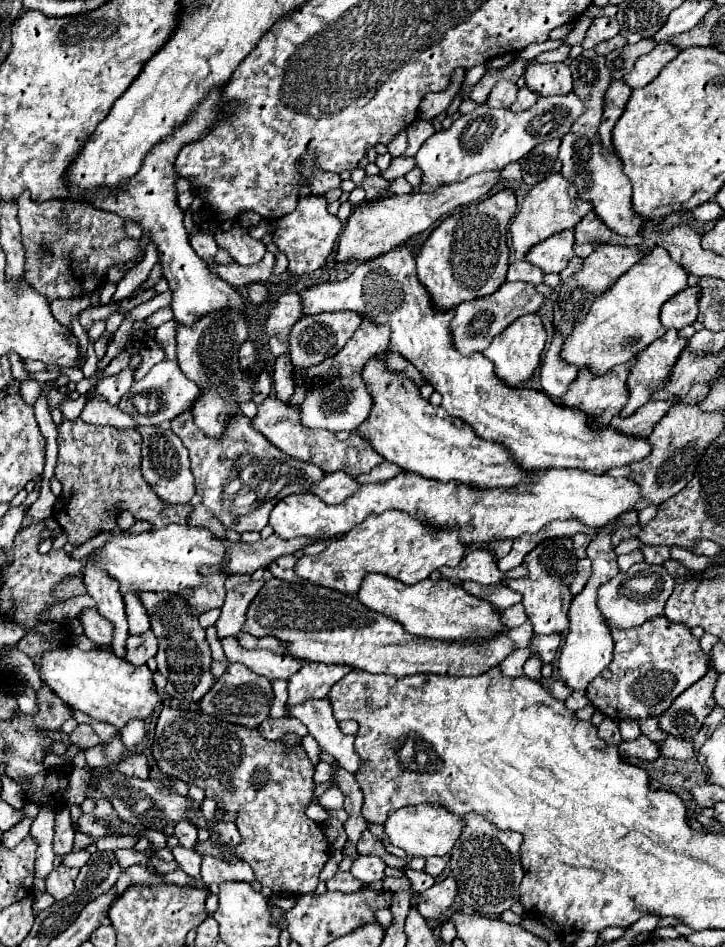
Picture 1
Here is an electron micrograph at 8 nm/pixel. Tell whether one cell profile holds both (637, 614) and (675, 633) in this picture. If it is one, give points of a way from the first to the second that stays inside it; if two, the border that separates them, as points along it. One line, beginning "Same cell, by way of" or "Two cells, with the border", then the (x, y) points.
Two cells, with the border (611, 629), (628, 630), (638, 628), (651, 620), (651, 618), (664, 615)

